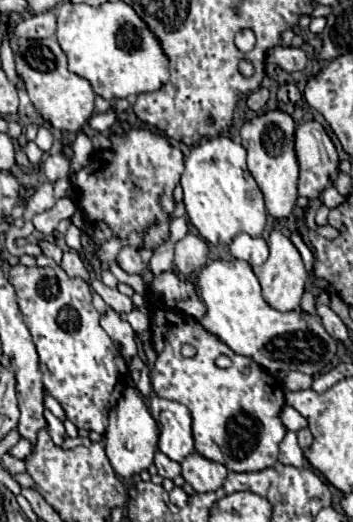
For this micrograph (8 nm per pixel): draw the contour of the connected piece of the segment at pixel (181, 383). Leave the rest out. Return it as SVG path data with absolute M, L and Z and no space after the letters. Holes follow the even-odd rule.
M175 271L159 273L147 289L147 303L151 305L151 345L157 353L151 369L151 387L155 395L181 401L189 407L197 453L227 465L229 471L236 473L271 467L277 463L279 443L287 433L279 419L279 413L285 405L285 395L281 389L283 383L275 375L261 369L251 357L233 353L217 335L209 333L193 317L163 305L167 299L185 301L191 295L195 295L195 285ZM185 343L197 349L195 357L181 355L181 347ZM223 353L233 361L233 365L227 369L219 369L215 365L215 357ZM245 367L251 369L247 375L243 373Z

